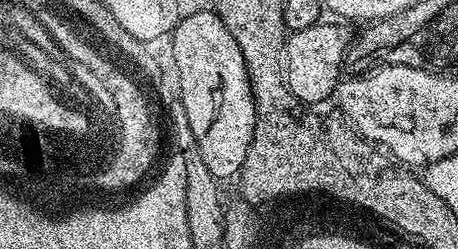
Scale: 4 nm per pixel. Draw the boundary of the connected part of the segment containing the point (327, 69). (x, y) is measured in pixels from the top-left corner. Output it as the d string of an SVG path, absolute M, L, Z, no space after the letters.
M319 21L308 28L293 30L285 42L285 75L287 85L295 98L309 107L314 107L333 96L339 88L344 71L346 54L354 40L354 32L349 24L342 21L326 23Z

